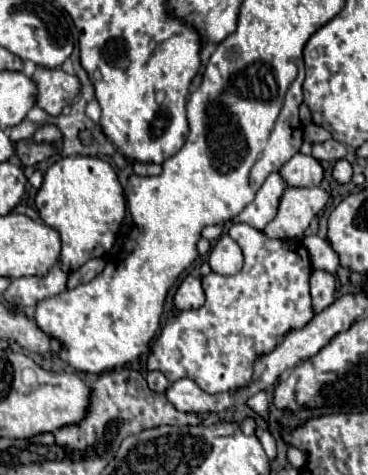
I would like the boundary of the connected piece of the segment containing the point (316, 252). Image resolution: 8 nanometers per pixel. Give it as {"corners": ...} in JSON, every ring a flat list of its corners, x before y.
{"corners":[[307,236,303,240,303,244,309,250,313,268,321,268,321,270,327,270,327,272,335,274,335,270,339,268,339,256,327,240,323,240,319,236]]}

